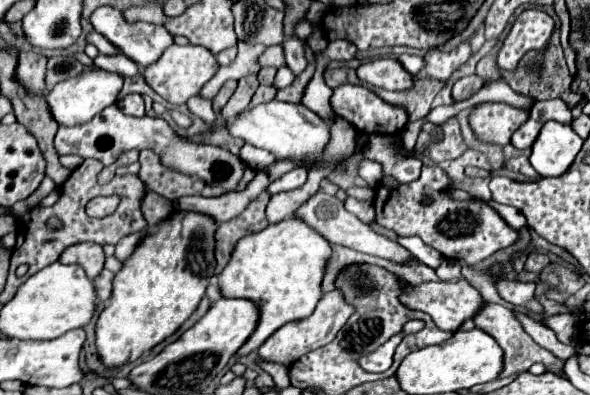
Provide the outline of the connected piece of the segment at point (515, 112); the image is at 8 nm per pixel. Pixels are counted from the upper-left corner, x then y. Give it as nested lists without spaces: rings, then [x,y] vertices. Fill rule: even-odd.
[[[478,103],[468,119],[478,141],[504,147],[510,143],[512,133],[526,123],[528,117],[528,109],[516,109],[506,103]]]

